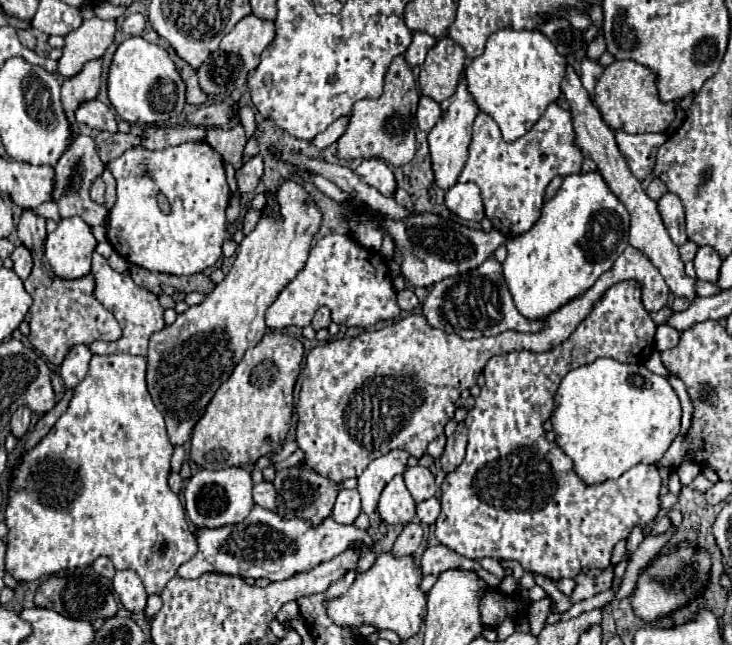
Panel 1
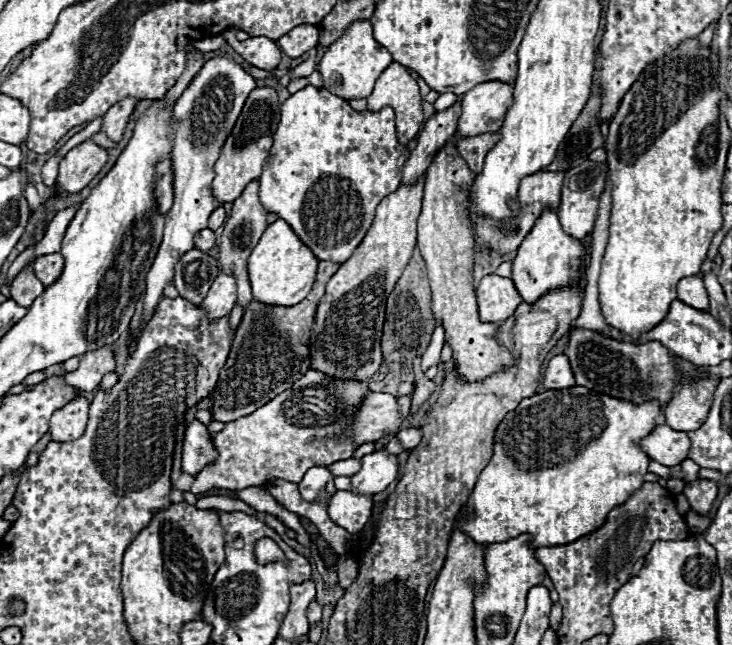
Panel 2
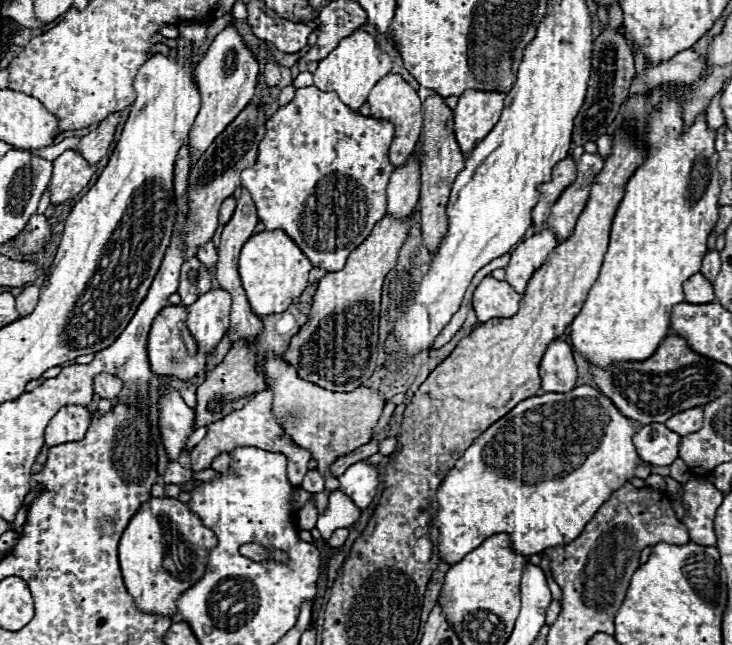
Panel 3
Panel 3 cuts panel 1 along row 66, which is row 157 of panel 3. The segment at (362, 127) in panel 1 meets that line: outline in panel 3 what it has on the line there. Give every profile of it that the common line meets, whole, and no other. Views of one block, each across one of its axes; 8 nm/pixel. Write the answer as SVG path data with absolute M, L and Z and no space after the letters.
M388 74L384 76L370 92L368 96L368 104L370 104L370 116L376 120L388 120L394 124L394 140L390 144L390 164L394 168L402 168L408 158L412 156L418 138L420 138L420 130L422 130L422 102L416 94L416 90L412 86L408 86L400 74Z

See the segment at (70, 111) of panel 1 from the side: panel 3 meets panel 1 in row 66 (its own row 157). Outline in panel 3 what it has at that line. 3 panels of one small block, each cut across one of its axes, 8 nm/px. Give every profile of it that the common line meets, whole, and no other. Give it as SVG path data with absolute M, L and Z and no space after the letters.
M118 112L110 114L106 120L98 124L96 130L80 138L80 146L76 150L88 160L88 164L98 164L98 160L106 154L110 142L114 140L116 124L118 124Z

